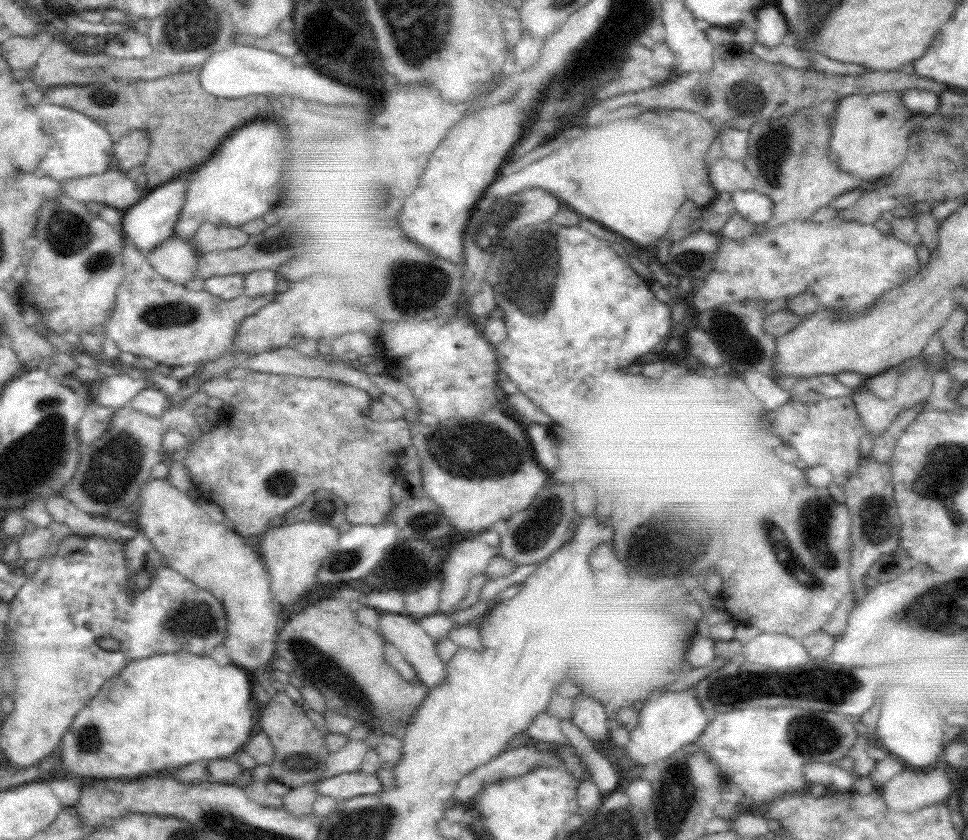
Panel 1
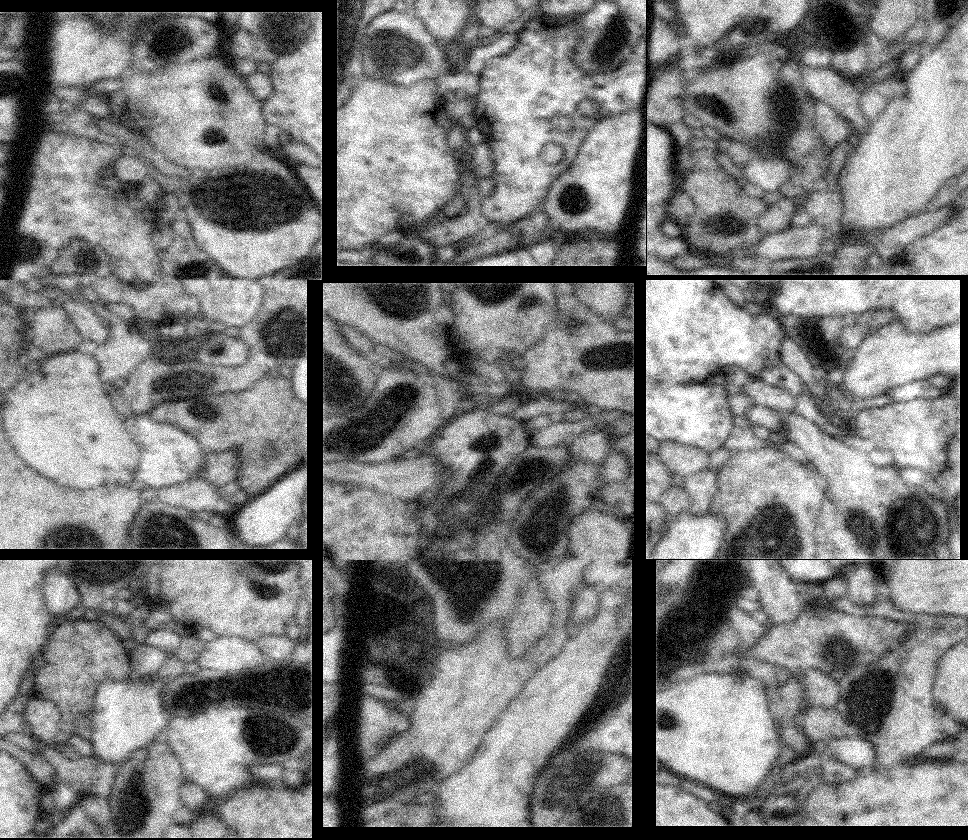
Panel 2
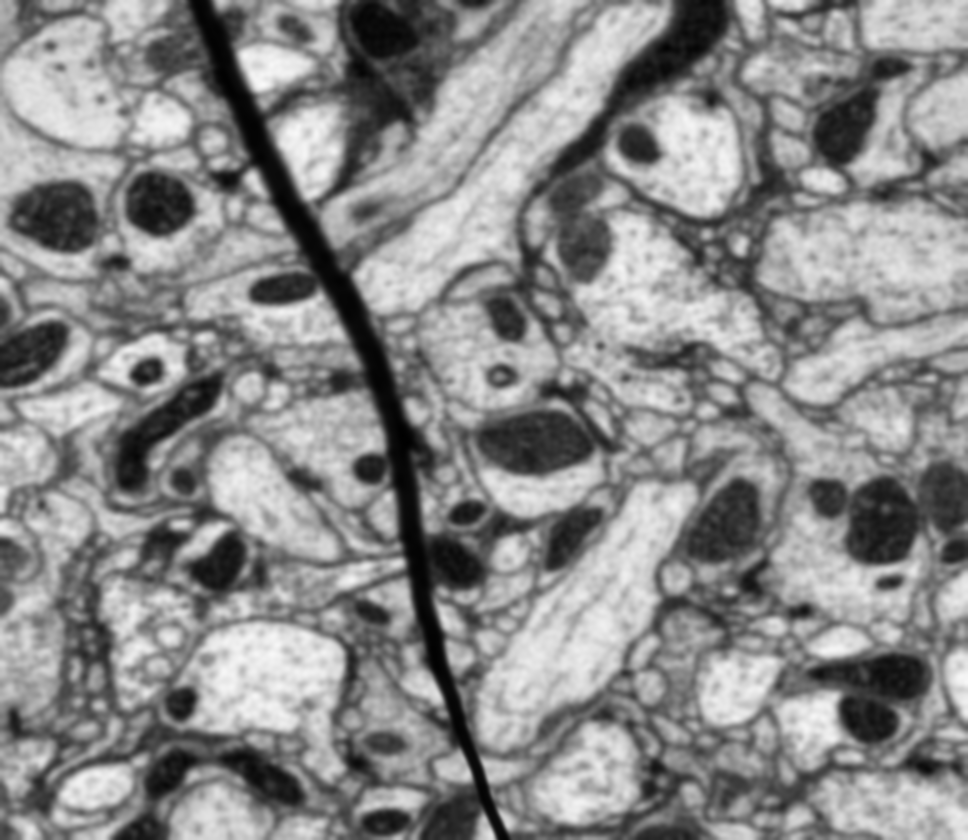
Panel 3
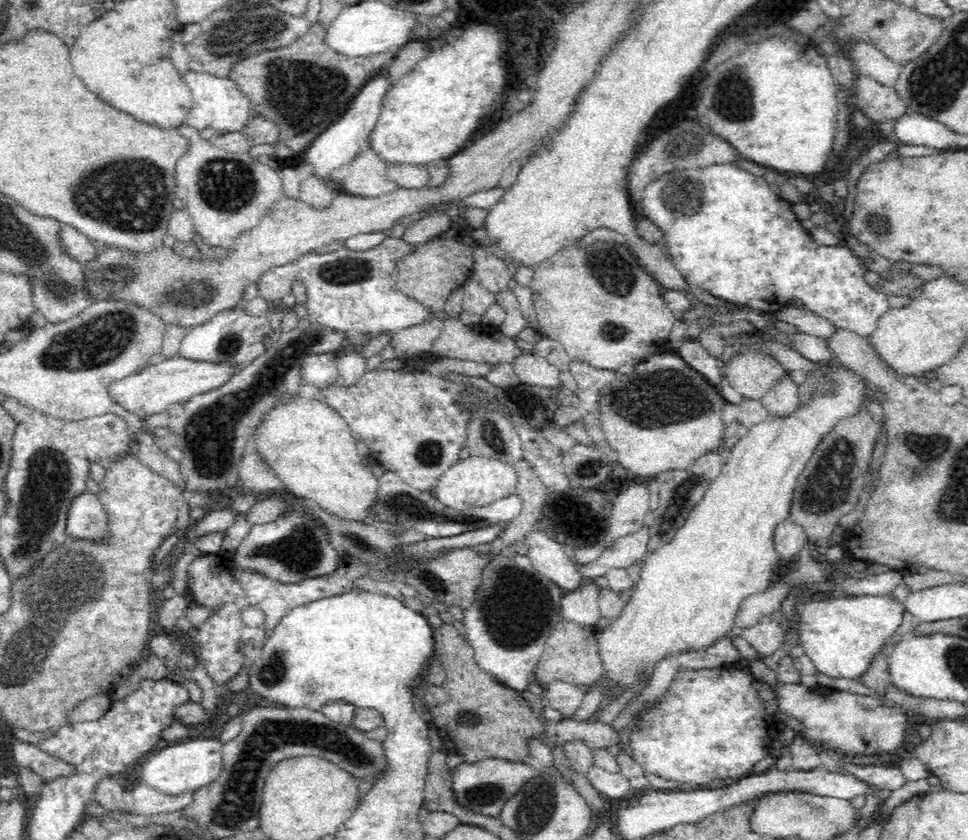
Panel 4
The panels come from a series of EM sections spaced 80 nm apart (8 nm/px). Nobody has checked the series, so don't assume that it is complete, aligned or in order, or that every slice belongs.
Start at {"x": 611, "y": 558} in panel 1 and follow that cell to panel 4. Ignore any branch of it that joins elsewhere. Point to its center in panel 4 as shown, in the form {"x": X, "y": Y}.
{"x": 790, "y": 541}

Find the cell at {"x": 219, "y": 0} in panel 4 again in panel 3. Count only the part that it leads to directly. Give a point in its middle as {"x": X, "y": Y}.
{"x": 130, "y": 13}

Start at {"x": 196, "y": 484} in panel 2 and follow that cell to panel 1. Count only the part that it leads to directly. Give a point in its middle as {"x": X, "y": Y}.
{"x": 112, "y": 188}

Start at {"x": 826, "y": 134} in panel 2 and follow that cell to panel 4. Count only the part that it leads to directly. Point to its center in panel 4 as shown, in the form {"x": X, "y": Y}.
{"x": 582, "y": 605}

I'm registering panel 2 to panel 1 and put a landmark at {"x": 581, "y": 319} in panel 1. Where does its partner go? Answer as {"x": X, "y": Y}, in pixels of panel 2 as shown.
{"x": 661, "y": 337}

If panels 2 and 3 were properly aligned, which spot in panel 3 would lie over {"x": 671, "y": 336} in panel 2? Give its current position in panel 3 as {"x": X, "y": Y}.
{"x": 650, "y": 316}

